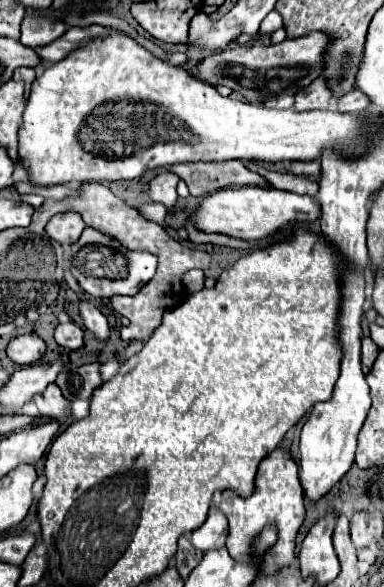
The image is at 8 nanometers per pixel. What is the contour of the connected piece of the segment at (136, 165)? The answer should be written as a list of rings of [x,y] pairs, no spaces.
[[[112,30],[110,36],[92,40],[86,48],[78,48],[64,60],[46,66],[34,80],[20,128],[18,166],[26,170],[30,184],[56,186],[68,182],[130,180],[152,168],[188,162],[320,160],[326,150],[352,160],[360,158],[366,148],[368,128],[362,116],[336,110],[270,110],[260,104],[220,96],[214,86],[188,76],[184,68],[162,62],[130,36]]]

